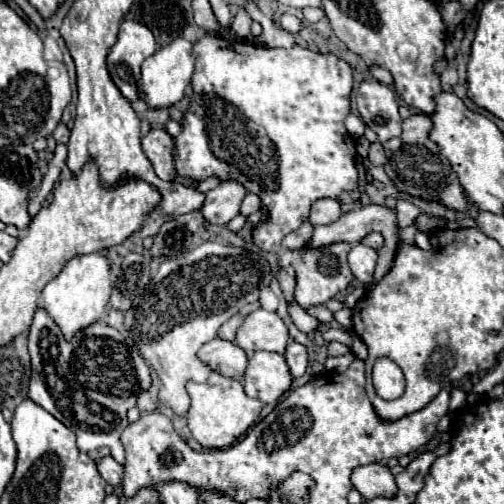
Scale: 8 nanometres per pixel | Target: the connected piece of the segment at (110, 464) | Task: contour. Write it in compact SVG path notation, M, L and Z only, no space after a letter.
M111 455L101 457L101 459L97 461L97 471L99 471L99 475L101 475L107 483L111 483L113 487L119 485L121 479L123 479L123 467L121 467Z

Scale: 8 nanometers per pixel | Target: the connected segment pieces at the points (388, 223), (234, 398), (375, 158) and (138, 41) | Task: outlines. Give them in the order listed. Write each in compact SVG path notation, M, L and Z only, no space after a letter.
M367 205L367 207L357 209L357 211L343 213L337 221L329 223L329 225L315 227L313 229L313 237L307 241L305 247L309 247L309 249L321 249L321 247L327 247L327 245L333 245L333 243L354 244L360 242L371 231L379 231L385 237L385 251L393 251L395 253L395 247L397 247L395 211L391 211L387 207L381 207L381 205Z
M211 373L203 383L187 383L187 393L191 397L191 409L187 413L189 431L195 441L209 449L221 449L235 443L255 421L259 421L259 413L263 409L261 401L245 395L239 381L221 377L217 373Z
M371 143L367 159L369 159L369 161L371 161L371 165L375 165L375 167L383 167L383 165L385 165L387 157L385 157L385 151L383 151L381 143Z
M137 21L121 23L119 37L107 55L107 69L117 89L129 101L139 99L139 93L137 93L139 67L143 59L155 53L155 49L157 49L155 37L145 25Z

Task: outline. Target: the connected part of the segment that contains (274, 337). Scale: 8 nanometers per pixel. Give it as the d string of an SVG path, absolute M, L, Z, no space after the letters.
M263 309L247 315L235 337L235 345L239 345L247 355L253 355L255 351L275 351L283 355L287 341L289 335L281 317Z

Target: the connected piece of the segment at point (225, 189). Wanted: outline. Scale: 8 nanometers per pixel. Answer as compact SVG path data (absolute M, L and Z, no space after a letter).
M233 181L219 183L215 189L205 193L205 203L201 207L201 213L205 221L213 225L227 225L239 213L243 197L245 189L241 187L241 183Z

